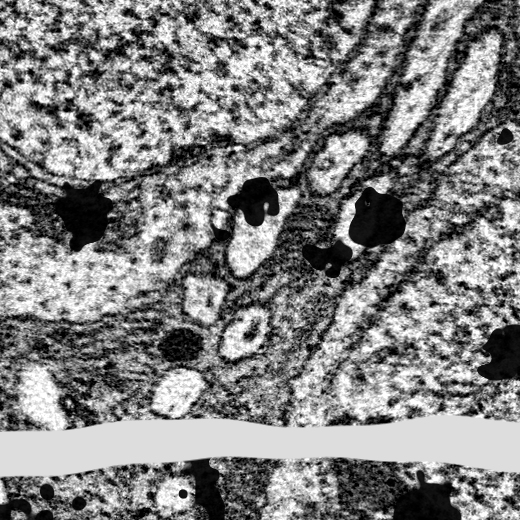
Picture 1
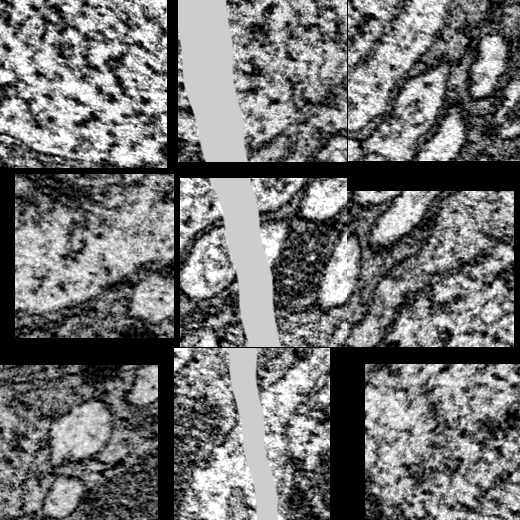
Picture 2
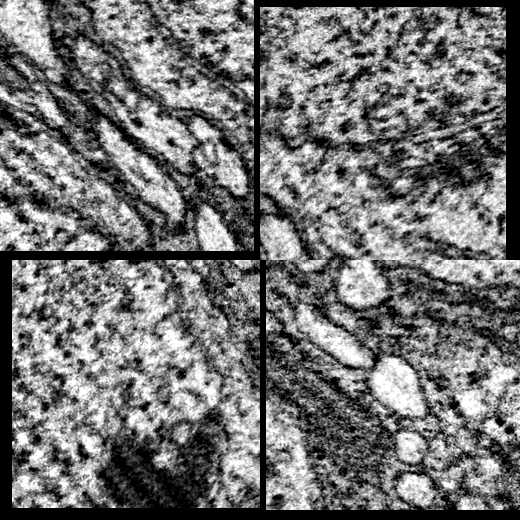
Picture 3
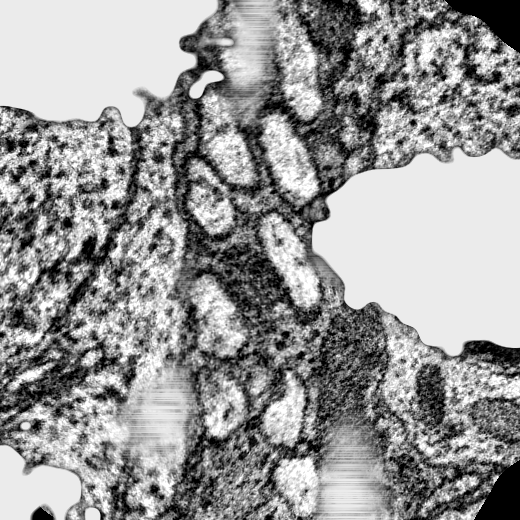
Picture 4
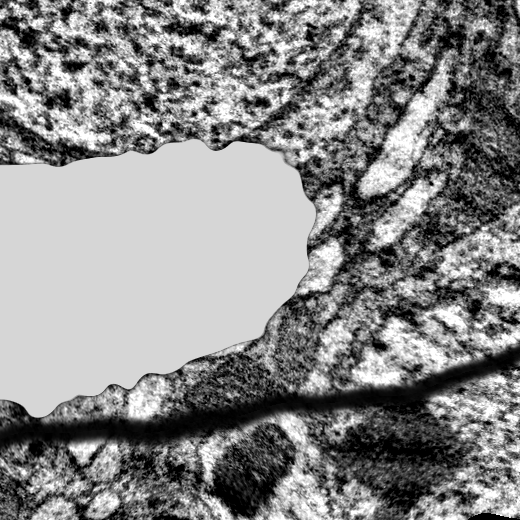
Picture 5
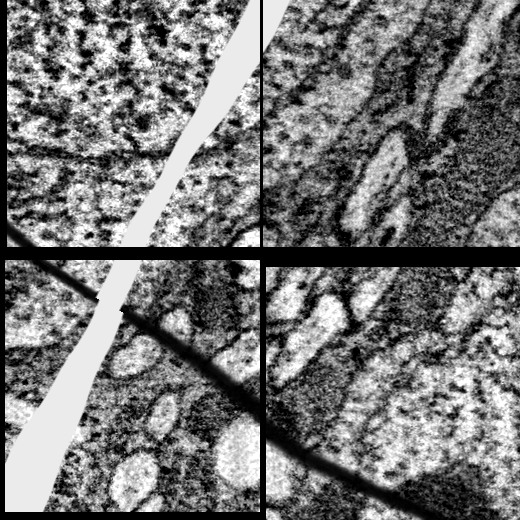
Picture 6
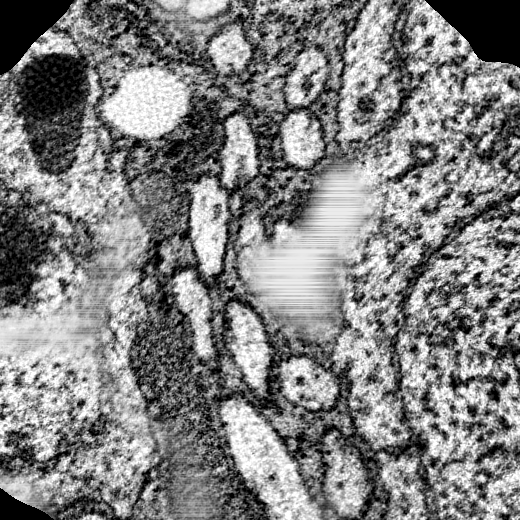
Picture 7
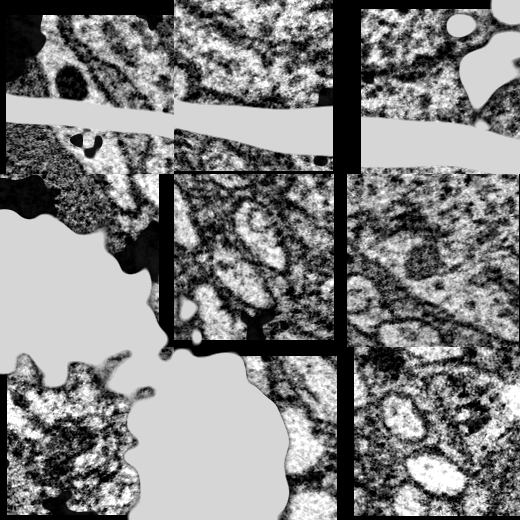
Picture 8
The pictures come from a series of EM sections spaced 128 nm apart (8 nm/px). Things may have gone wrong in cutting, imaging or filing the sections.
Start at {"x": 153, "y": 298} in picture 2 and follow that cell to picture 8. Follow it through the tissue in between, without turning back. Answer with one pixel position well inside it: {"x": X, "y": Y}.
{"x": 416, "y": 342}

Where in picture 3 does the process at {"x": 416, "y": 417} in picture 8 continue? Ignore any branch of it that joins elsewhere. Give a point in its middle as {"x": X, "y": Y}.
{"x": 334, "y": 341}

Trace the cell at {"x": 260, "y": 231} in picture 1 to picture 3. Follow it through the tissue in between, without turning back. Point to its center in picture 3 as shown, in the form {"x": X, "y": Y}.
{"x": 283, "y": 246}

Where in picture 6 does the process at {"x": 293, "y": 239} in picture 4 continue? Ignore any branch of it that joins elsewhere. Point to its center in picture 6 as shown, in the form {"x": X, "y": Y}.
{"x": 244, "y": 359}

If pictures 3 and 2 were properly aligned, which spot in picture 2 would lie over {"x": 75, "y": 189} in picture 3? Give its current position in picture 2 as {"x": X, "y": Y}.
{"x": 465, "y": 247}

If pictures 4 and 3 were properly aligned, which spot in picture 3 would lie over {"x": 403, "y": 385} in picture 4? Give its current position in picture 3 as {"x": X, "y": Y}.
{"x": 271, "y": 435}

